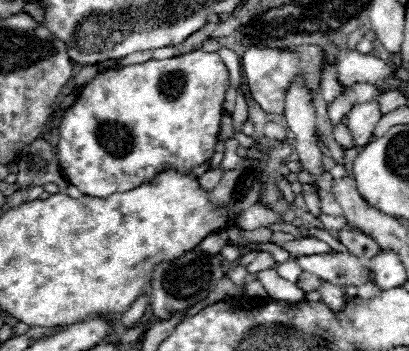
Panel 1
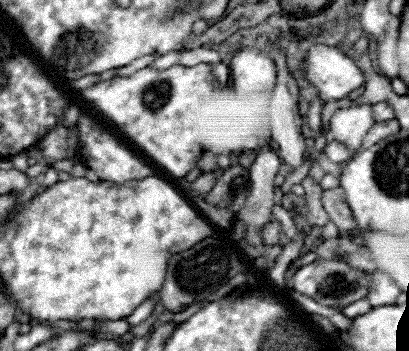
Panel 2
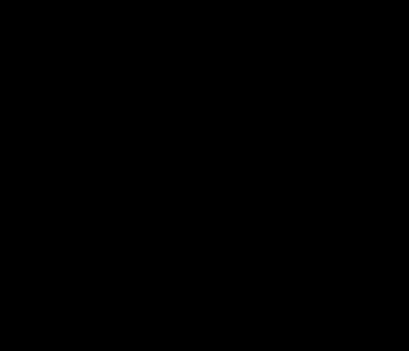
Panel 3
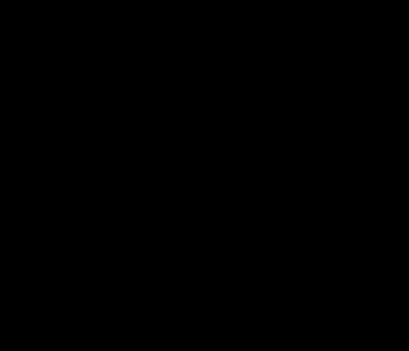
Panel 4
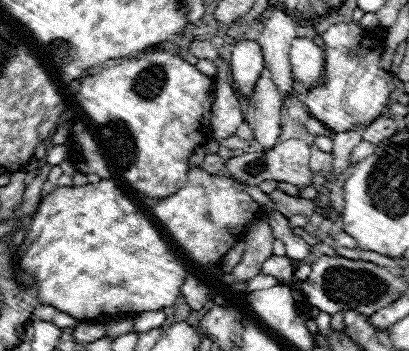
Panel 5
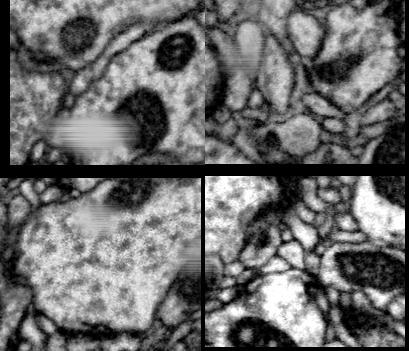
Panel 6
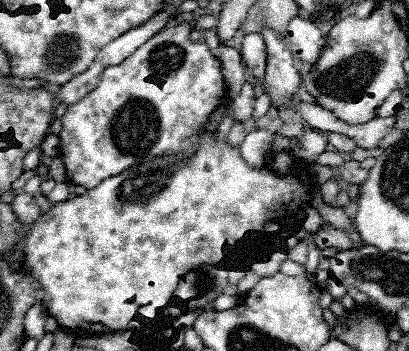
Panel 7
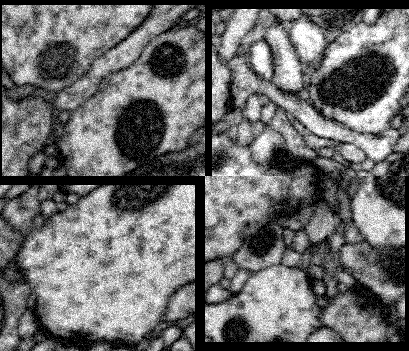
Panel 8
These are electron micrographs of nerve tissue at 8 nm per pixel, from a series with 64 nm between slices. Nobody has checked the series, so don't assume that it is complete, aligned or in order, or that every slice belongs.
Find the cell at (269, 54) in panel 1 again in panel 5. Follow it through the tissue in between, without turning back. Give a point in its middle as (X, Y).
(246, 64)

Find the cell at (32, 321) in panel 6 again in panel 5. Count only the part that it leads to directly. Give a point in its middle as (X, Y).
(46, 336)

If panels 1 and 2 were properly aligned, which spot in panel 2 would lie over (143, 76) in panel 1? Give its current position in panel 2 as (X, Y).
(127, 91)

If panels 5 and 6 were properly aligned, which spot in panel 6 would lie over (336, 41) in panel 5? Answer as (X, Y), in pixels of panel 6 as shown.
(341, 20)

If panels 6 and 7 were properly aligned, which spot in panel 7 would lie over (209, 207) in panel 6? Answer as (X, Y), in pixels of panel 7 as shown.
(214, 211)

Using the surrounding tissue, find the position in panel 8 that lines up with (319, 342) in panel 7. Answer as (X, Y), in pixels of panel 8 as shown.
(315, 332)

